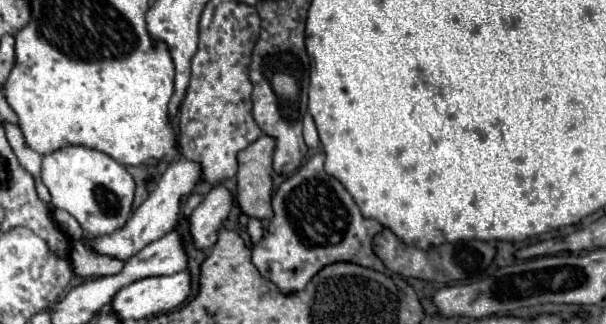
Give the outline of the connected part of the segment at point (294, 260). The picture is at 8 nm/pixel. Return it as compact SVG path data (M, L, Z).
M314 154L304 166L300 166L300 170L296 170L278 186L276 194L272 196L272 210L274 216L268 224L266 236L252 248L252 264L282 292L288 294L294 290L302 290L316 272L334 262L354 262L376 272L386 270L380 258L372 252L372 238L382 230L382 226L376 220L364 218L348 190L334 176L328 176L324 172L324 154Z

